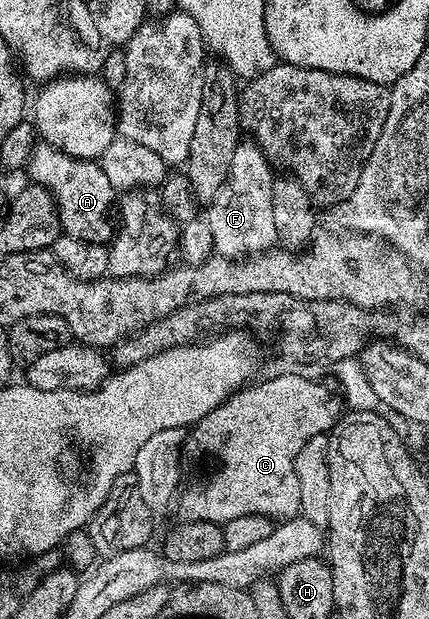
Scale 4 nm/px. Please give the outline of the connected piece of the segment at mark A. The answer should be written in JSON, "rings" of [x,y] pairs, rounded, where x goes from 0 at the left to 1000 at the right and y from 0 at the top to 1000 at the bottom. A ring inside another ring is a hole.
{"rings":[[[96,228],[68,250],[63,281],[75,294],[110,302],[124,315],[149,378],[205,393],[252,394],[261,388],[268,378],[268,310],[233,262],[177,257],[124,233]]]}

